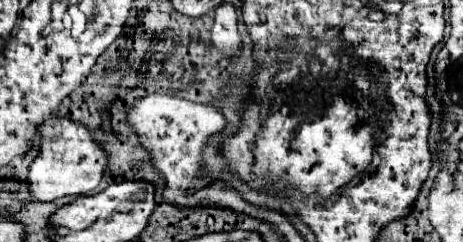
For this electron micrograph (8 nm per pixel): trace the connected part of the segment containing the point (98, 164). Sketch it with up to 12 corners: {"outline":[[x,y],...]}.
{"outline":[[41,124],[25,178],[33,200],[85,196],[107,154],[85,126]]}

